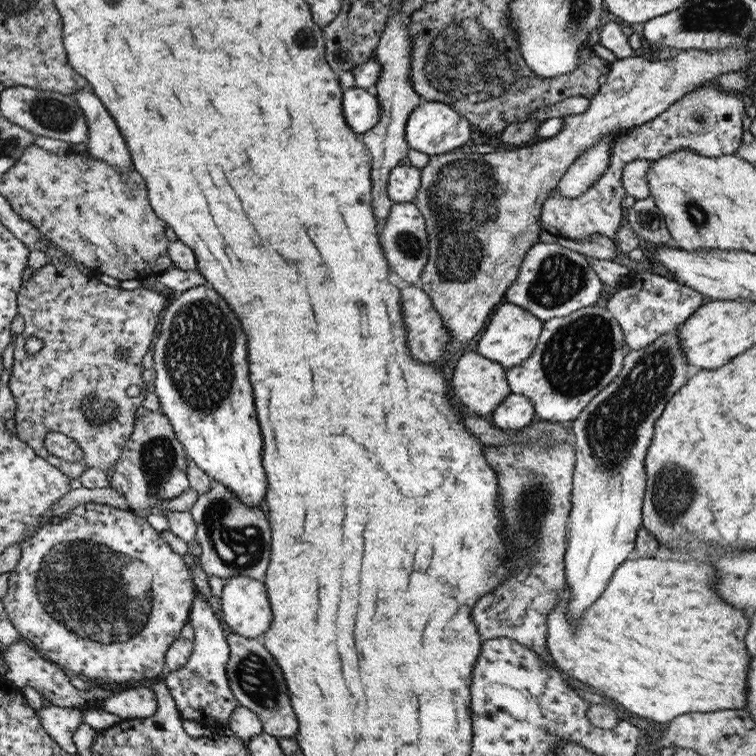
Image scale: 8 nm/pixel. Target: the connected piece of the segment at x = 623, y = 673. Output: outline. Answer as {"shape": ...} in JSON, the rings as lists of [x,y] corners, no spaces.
{"shape":[[[631,557],[623,564],[620,564],[610,578],[607,588],[600,596],[600,599],[594,601],[584,615],[578,619],[578,625],[572,625],[568,621],[568,602],[572,597],[571,588],[564,588],[559,592],[559,598],[554,607],[548,613],[548,637],[546,637],[545,648],[548,652],[548,659],[553,666],[564,670],[570,677],[577,678],[583,683],[588,684],[594,690],[602,695],[609,696],[616,702],[619,702],[634,714],[642,718],[650,718],[656,722],[670,722],[680,715],[692,712],[716,712],[716,710],[744,709],[746,705],[746,679],[748,679],[748,654],[744,652],[744,636],[750,627],[750,620],[745,616],[744,610],[734,608],[728,602],[718,600],[710,588],[710,584],[715,583],[716,568],[708,563],[701,562],[698,557],[681,562],[680,560],[657,560],[656,558]]]}

